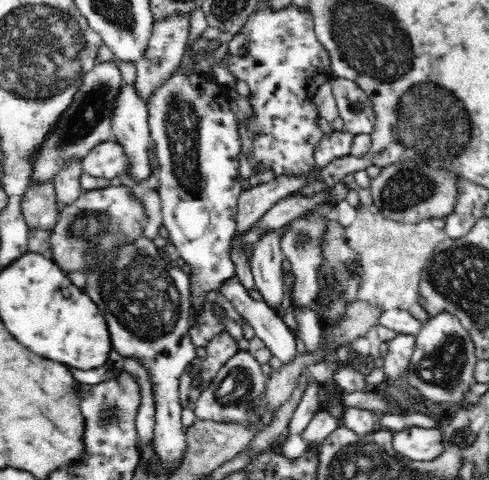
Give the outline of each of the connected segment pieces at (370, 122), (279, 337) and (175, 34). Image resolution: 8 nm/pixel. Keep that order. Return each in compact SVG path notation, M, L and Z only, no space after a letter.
M335 77L331 81L332 92L344 121L344 129L356 136L371 134L374 130L375 114L372 101L356 82Z
M235 277L227 279L214 292L224 296L231 309L254 328L255 336L266 343L282 364L294 360L297 354L295 336L268 304L252 299Z
M174 14L164 20L154 21L148 49L144 52L144 56L136 62L137 77L134 85L136 92L146 104L150 94L154 94L156 88L160 88L172 76L172 72L179 67L188 41L189 19L190 14Z

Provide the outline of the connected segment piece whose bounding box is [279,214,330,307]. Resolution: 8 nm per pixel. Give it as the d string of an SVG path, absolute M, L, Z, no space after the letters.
M327 216L321 221L312 223L308 217L298 217L291 224L291 229L280 238L279 244L281 245L282 253L286 260L292 264L292 273L296 284L294 284L294 294L290 294L291 300L294 301L294 305L298 307L312 307L313 300L318 297L320 288L318 285L318 272L320 272L320 266L322 266L322 242L325 235L324 225L330 220L330 216Z

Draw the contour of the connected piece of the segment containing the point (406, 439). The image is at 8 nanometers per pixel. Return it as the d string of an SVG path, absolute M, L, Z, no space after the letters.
M411 426L393 433L393 447L412 462L424 462L438 458L444 452L442 428Z

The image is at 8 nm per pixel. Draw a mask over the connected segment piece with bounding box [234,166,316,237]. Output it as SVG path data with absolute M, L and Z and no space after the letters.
M312 168L310 174L304 176L278 176L270 182L262 183L240 193L237 202L236 233L234 237L243 235L252 225L255 225L280 199L286 198L289 194L298 193L298 189L314 178L316 168Z

